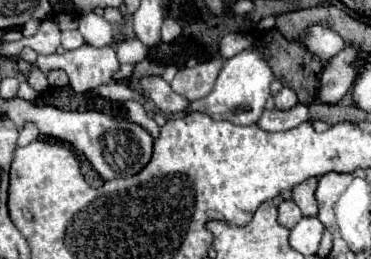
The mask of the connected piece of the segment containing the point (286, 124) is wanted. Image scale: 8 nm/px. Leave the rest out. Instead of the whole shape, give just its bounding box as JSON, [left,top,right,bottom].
[258,104,308,132]

